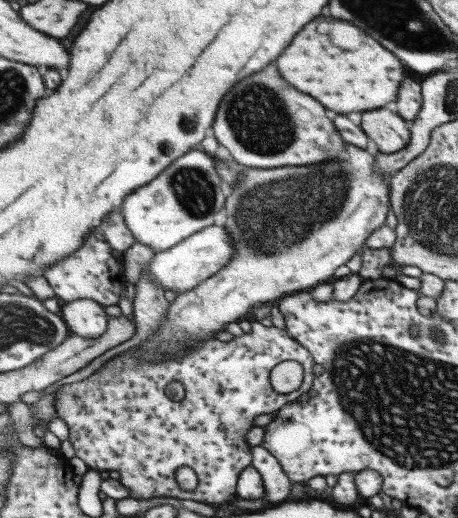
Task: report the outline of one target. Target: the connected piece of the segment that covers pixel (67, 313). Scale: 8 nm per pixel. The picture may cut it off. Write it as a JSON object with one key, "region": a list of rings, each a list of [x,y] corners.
{"region":[[[90,298],[74,300],[67,303],[61,303],[60,314],[66,320],[68,328],[72,335],[80,335],[83,339],[97,339],[101,337],[109,328],[110,320],[104,306]]]}

